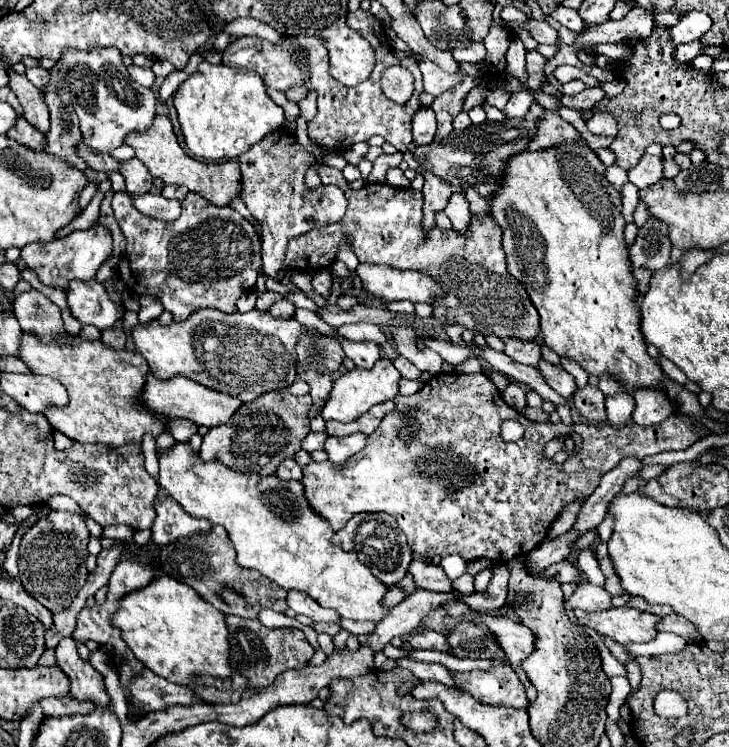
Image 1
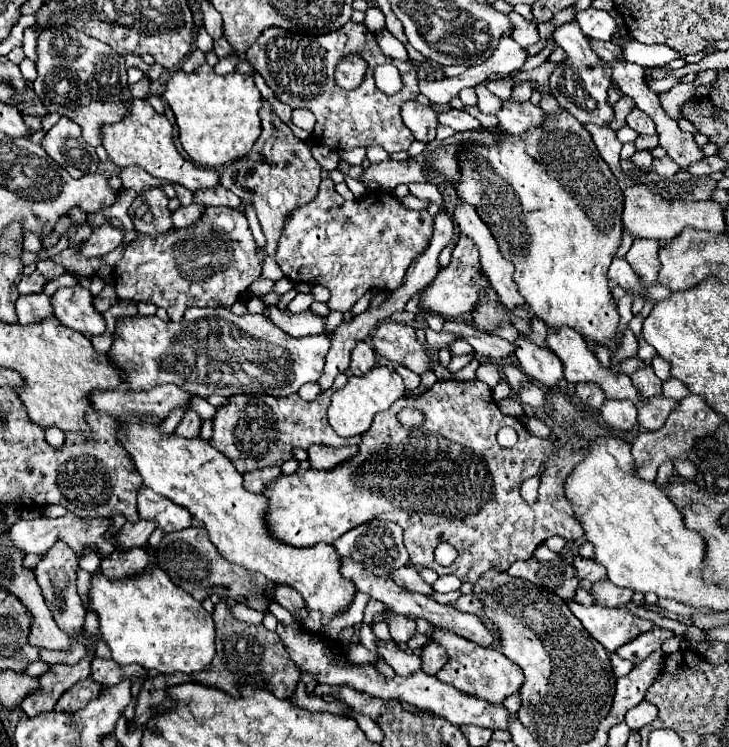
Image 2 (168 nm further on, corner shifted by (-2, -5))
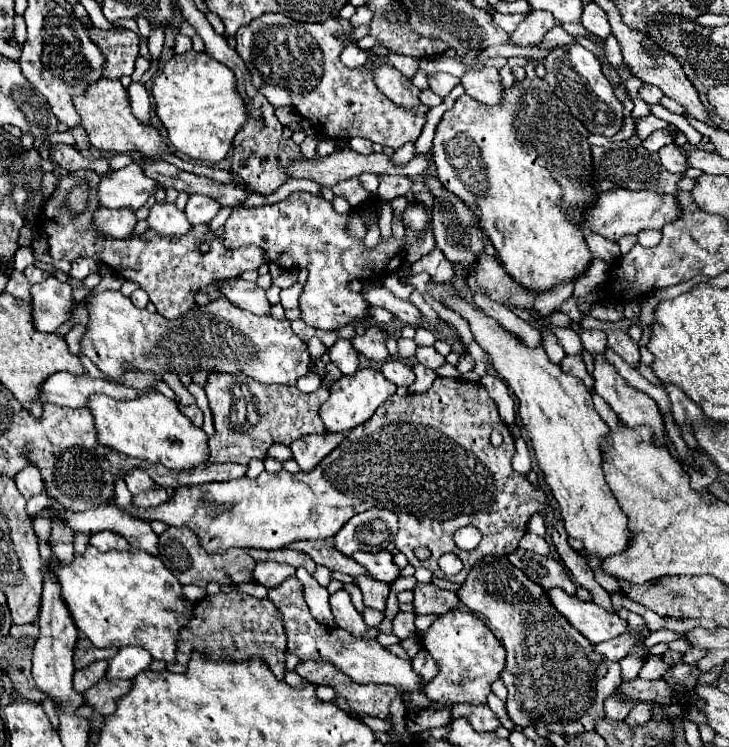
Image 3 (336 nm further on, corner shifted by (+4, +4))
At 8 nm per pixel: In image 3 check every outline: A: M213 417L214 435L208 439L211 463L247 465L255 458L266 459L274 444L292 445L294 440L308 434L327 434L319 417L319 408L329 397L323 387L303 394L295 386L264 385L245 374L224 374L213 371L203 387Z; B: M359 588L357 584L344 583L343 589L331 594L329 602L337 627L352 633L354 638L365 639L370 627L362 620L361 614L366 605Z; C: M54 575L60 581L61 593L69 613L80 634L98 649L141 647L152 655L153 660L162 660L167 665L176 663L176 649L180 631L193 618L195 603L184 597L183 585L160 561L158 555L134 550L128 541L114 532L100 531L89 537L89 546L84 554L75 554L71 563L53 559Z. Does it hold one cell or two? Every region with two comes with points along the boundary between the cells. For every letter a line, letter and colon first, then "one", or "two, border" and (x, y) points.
A: one
B: two, border (342, 589), (349, 594), (353, 607), (360, 614)
C: two, border (89, 545), (93, 545), (101, 551), (109, 549), (133, 550)

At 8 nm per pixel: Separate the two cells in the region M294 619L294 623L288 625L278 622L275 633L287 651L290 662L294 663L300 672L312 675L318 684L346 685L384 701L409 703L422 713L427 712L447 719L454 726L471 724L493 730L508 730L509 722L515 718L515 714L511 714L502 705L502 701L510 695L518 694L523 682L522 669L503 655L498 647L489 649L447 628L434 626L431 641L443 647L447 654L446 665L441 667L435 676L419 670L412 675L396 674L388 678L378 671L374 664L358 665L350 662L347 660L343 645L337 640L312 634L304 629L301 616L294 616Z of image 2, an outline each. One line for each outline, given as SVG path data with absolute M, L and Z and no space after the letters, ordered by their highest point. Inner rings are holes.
M294 616L294 619L294 623L288 625L278 622L275 633L278 635L279 642L282 642L284 650L287 651L287 658L290 658L290 662L294 663L300 672L312 675L318 684L346 685L358 692L366 692L367 695L384 701L409 703L420 709L422 713L427 712L447 719L454 726L471 724L493 730L508 730L509 722L515 718L515 714L511 714L504 705L491 705L491 703L483 702L483 699L465 695L457 691L455 687L442 683L435 676L428 675L422 670L408 676L396 674L396 676L388 678L387 675L378 671L374 664L352 663L347 660L343 645L339 644L337 640L312 634L304 629L301 616Z
M439 626L433 628L431 641L442 646L447 654L446 665L441 667L435 675L439 681L455 687L457 691L465 695L483 699L483 702L491 703L491 705L502 704L506 697L518 694L523 682L522 669L503 655L498 647L489 649L447 628Z

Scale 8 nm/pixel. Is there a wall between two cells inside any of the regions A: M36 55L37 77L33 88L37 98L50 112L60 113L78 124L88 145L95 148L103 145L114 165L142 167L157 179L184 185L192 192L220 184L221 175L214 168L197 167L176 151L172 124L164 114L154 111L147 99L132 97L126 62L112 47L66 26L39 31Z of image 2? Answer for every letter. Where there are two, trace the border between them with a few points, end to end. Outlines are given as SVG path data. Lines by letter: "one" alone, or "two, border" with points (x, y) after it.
A: two, border (132, 97), (126, 104), (121, 118), (115, 122), (106, 123), (100, 129), (102, 144)

